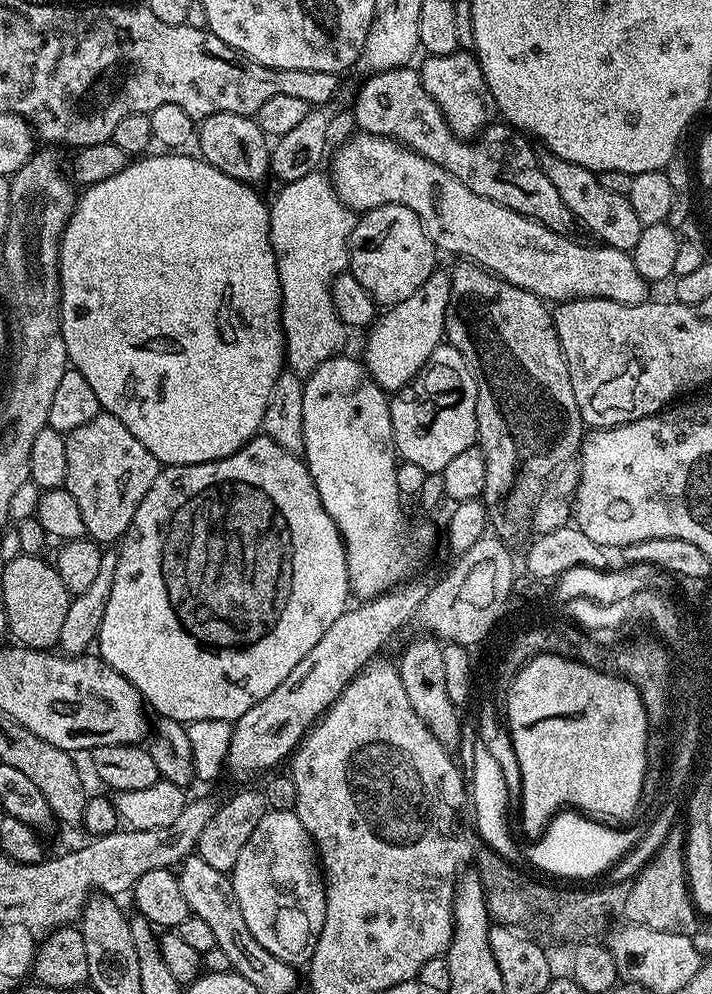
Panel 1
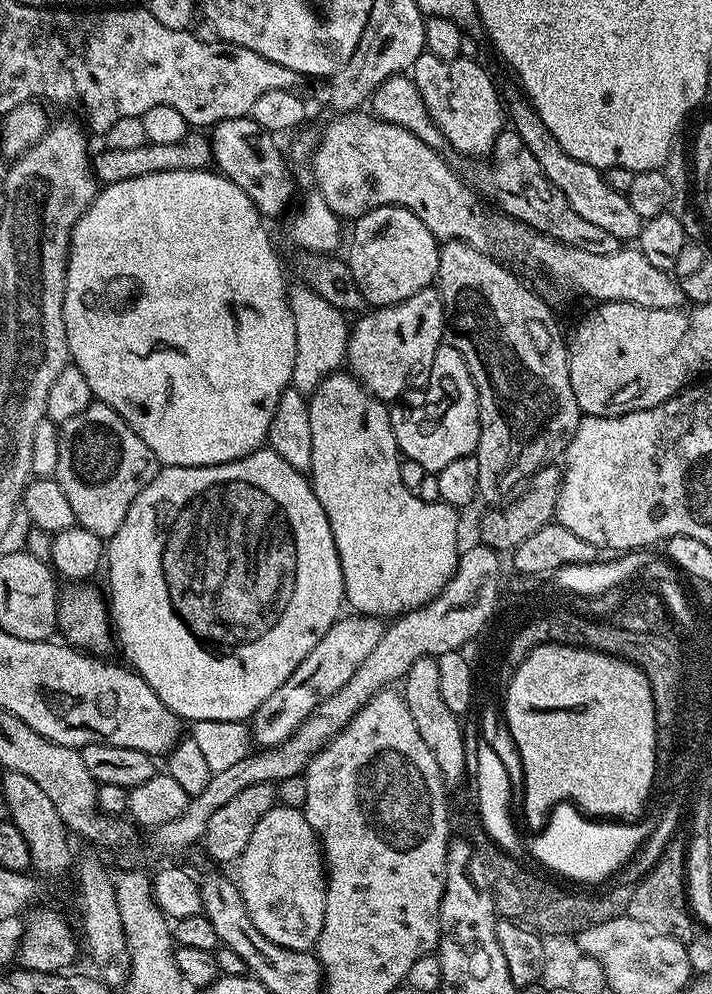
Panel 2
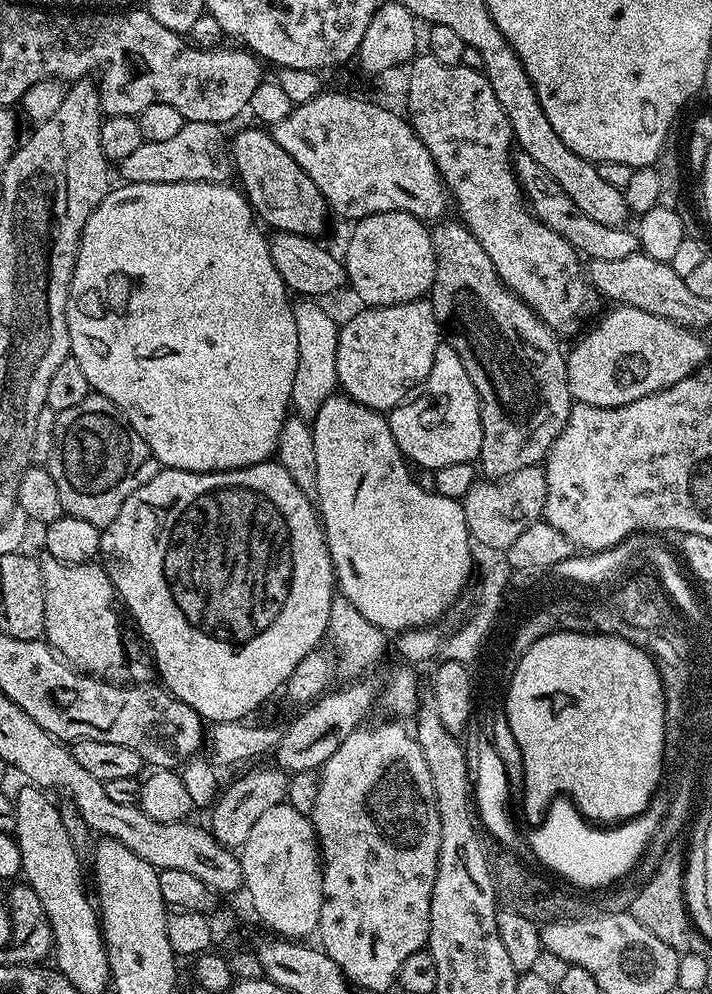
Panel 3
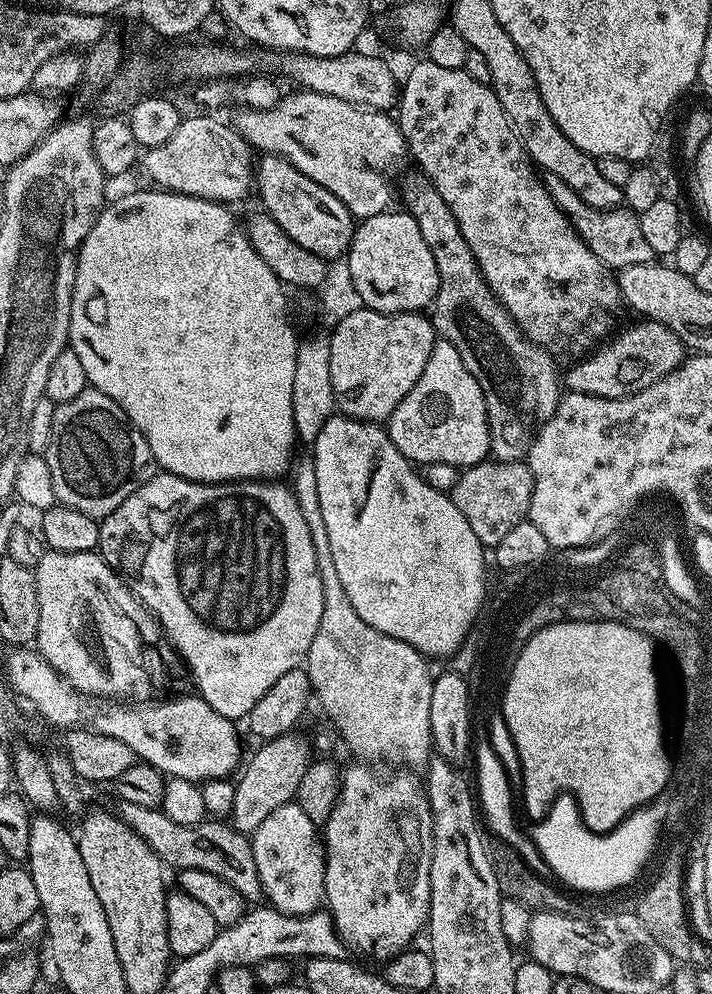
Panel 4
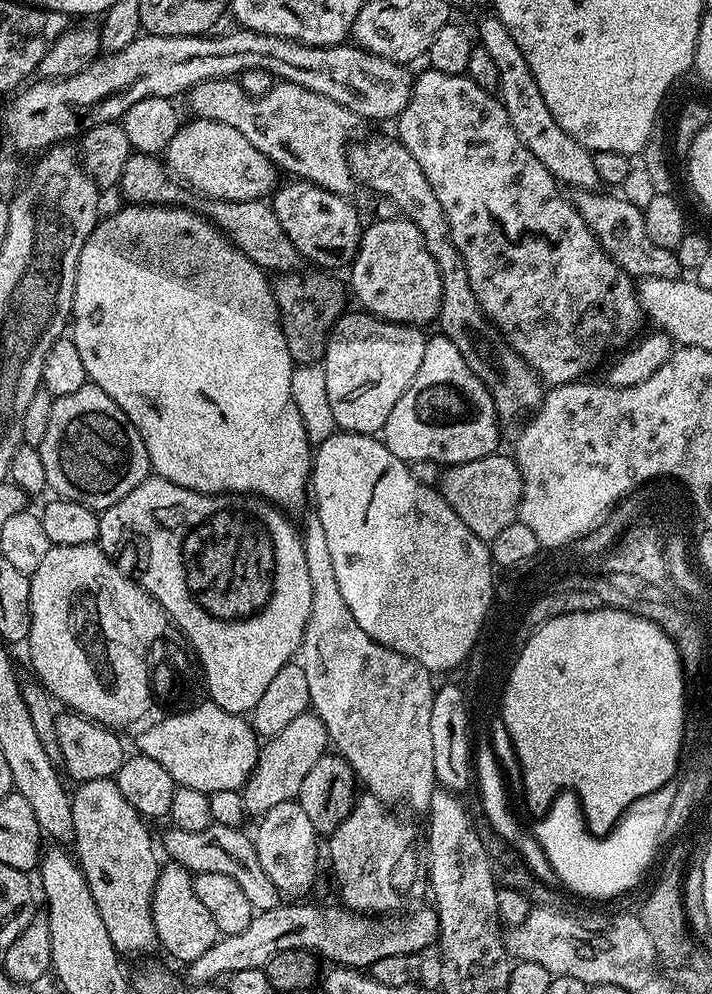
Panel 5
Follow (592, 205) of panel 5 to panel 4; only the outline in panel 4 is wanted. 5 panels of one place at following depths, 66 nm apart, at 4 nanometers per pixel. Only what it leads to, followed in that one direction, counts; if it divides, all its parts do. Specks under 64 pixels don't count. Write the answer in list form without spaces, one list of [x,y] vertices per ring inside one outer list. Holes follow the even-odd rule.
[[[547,174],[542,181],[550,198],[554,198],[558,207],[568,215],[568,220],[582,242],[586,242],[586,246],[590,246],[590,250],[594,250],[597,258],[607,264],[609,269],[619,270],[626,266],[653,263],[654,253],[642,234],[639,215],[631,208],[621,206],[605,210],[588,206],[586,202],[582,202],[582,198],[578,198],[578,194],[574,194],[574,190],[570,190],[570,186],[566,186],[566,182],[562,182],[562,178],[558,178],[558,174]]]

